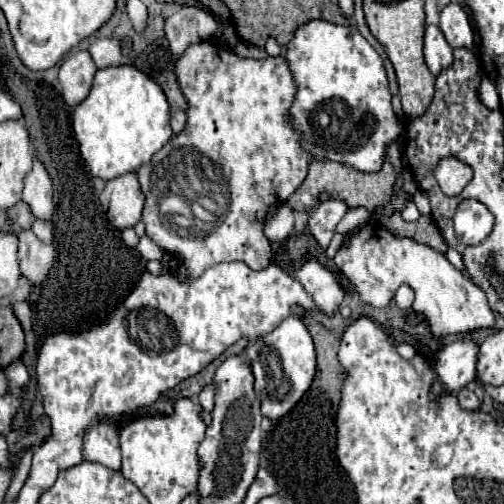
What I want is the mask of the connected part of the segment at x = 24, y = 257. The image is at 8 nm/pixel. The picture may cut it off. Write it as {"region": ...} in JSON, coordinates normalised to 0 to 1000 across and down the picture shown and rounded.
{"region":[[[46,458],[38,466],[38,534],[42,546],[62,562],[62,565],[81,565],[105,530],[109,518],[109,490],[81,482],[65,458]]]}

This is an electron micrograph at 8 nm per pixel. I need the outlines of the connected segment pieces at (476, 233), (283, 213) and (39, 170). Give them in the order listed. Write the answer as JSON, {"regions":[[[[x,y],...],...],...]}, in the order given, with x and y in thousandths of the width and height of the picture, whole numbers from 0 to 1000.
{"regions":[[[[923,395],[911,403],[903,427],[903,462],[919,486],[950,486],[978,458],[978,423],[946,395]]],[[[554,407],[550,427],[526,438],[526,470],[534,478],[565,478],[581,462],[581,415],[573,407]]],[[[69,315],[65,339],[50,351],[50,375],[46,375],[46,399],[62,411],[65,431],[97,438],[105,423],[105,371],[97,359],[97,347],[89,339],[89,327]]]]}

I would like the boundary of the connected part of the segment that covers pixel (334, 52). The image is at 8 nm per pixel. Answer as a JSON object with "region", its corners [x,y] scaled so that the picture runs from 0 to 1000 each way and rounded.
{"region":[[[621,38],[585,58],[581,77],[569,85],[565,117],[589,169],[589,185],[573,216],[573,244],[589,256],[589,264],[597,264],[597,296],[613,304],[617,319],[669,319],[716,343],[748,343],[764,319],[764,296],[772,296],[772,288],[800,264],[800,248],[776,212],[772,161],[752,105],[704,54]]]}

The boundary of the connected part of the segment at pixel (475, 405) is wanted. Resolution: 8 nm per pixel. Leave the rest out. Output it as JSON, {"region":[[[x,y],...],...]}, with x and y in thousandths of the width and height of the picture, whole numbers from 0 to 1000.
{"region":[[[927,768],[911,776],[907,796],[911,796],[915,812],[923,812],[923,815],[950,815],[950,804],[954,804],[950,792],[946,792],[946,784],[935,772],[927,772]]]}

